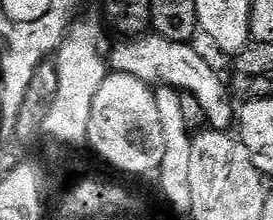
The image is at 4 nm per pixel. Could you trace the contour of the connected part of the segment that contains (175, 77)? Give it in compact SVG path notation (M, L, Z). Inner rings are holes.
M148 32L138 38L119 40L112 50L110 47L109 66L114 73L137 76L137 80L152 88L172 86L177 91L192 93L205 110L206 125L212 130L230 131L237 122L237 106L232 91L193 47L191 42L170 42L160 34Z

